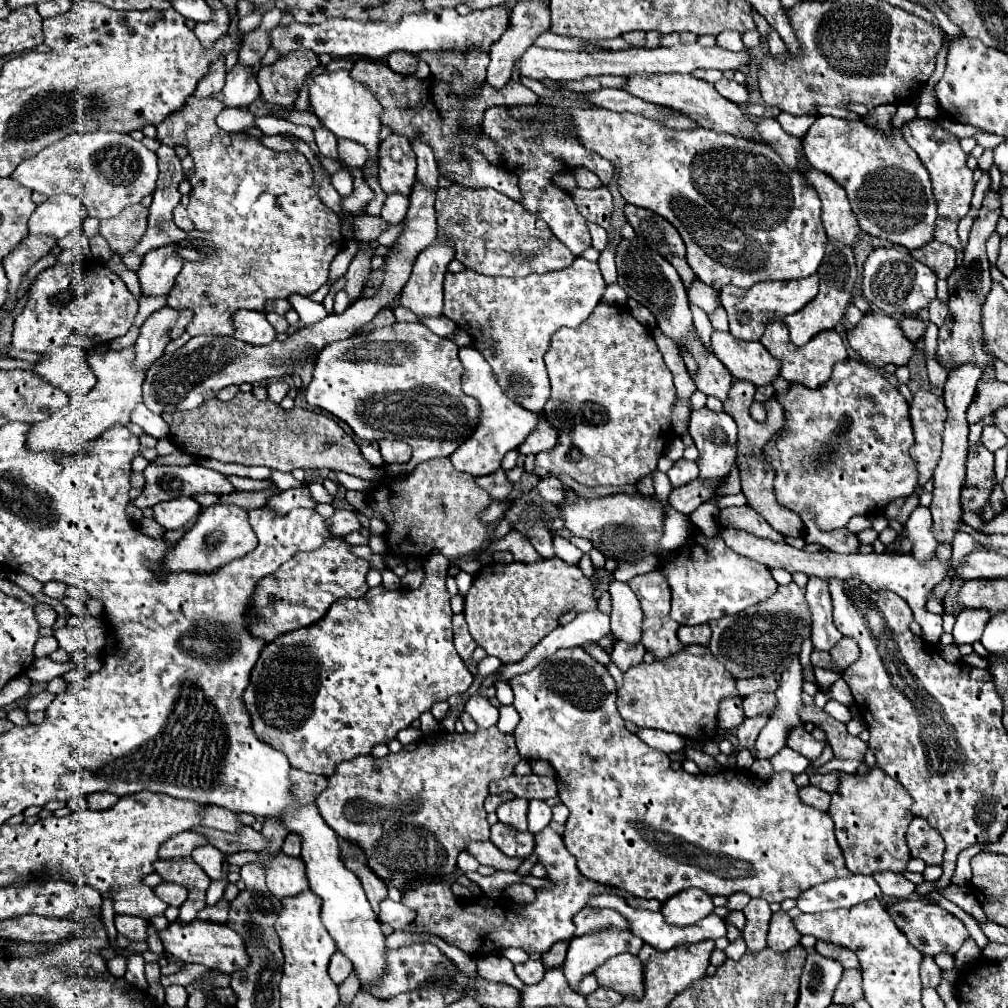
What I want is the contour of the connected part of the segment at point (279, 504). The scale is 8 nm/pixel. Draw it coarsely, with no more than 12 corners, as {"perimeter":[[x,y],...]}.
{"perimeter":[[305,487],[281,491],[267,501],[279,513],[297,507],[315,509]]}

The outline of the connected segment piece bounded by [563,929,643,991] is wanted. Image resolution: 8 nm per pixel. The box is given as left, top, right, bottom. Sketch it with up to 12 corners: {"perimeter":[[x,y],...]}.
{"perimeter":[[605,929],[569,941],[563,973],[579,991],[581,979],[609,957],[637,955],[643,941]]}

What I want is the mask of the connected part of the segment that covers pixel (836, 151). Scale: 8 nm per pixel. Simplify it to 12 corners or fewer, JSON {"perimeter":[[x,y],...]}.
{"perimeter":[[817,117],[809,163],[865,233],[921,249],[933,185],[899,129]]}

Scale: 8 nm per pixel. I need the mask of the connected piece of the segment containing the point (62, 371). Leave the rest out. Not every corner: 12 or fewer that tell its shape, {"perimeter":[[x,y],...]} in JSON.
{"perimeter":[[53,347],[33,373],[67,395],[85,395],[97,383],[87,353]]}

